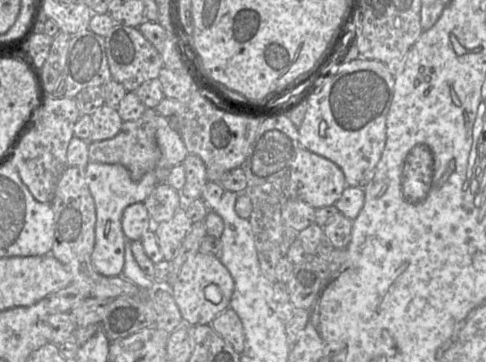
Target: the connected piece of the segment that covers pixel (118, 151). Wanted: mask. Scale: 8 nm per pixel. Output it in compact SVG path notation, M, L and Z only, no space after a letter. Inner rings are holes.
M147 108L139 119L123 121L120 131L113 138L89 142L90 162L123 165L128 169L134 181L141 180L146 173L156 168L161 157L156 141L158 115L160 114L155 109Z

